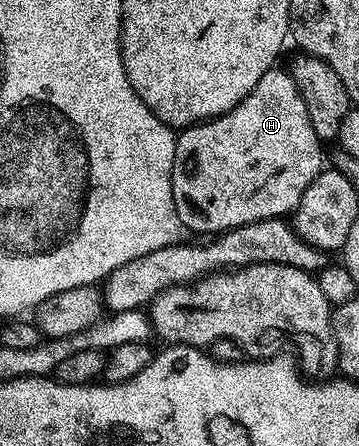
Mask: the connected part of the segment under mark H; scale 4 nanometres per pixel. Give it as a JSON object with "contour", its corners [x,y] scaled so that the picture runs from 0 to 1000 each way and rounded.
{"contour":[[[780,157],[730,164],[699,209],[630,256],[510,287],[493,300],[479,381],[485,469],[526,520],[621,522],[733,491],[811,484],[830,451],[841,451],[847,426],[905,381],[897,314],[875,298],[875,280],[864,280],[852,226],[811,166]]]}

